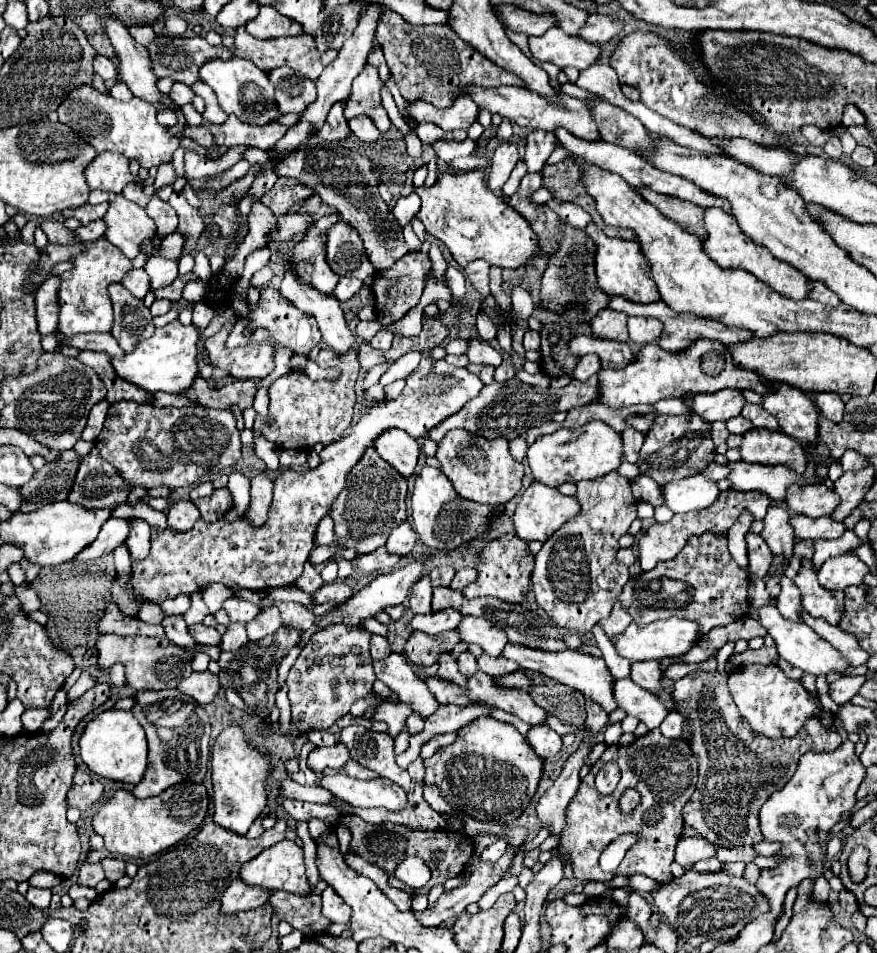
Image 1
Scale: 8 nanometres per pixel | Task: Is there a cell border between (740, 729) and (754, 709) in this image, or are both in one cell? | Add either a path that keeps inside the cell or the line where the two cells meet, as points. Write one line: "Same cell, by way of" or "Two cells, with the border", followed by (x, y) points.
Two cells, with the border (729, 674), (728, 688), (738, 710), (748, 721), (752, 730), (764, 736), (773, 739), (781, 737), (793, 738), (810, 718), (821, 719)

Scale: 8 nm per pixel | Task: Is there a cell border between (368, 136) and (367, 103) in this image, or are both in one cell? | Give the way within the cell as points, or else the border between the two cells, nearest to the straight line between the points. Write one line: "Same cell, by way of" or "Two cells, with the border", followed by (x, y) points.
Two cells, with the border (348, 119), (355, 118), (360, 114), (365, 114), (374, 121), (376, 128), (378, 128), (378, 130), (381, 133)

